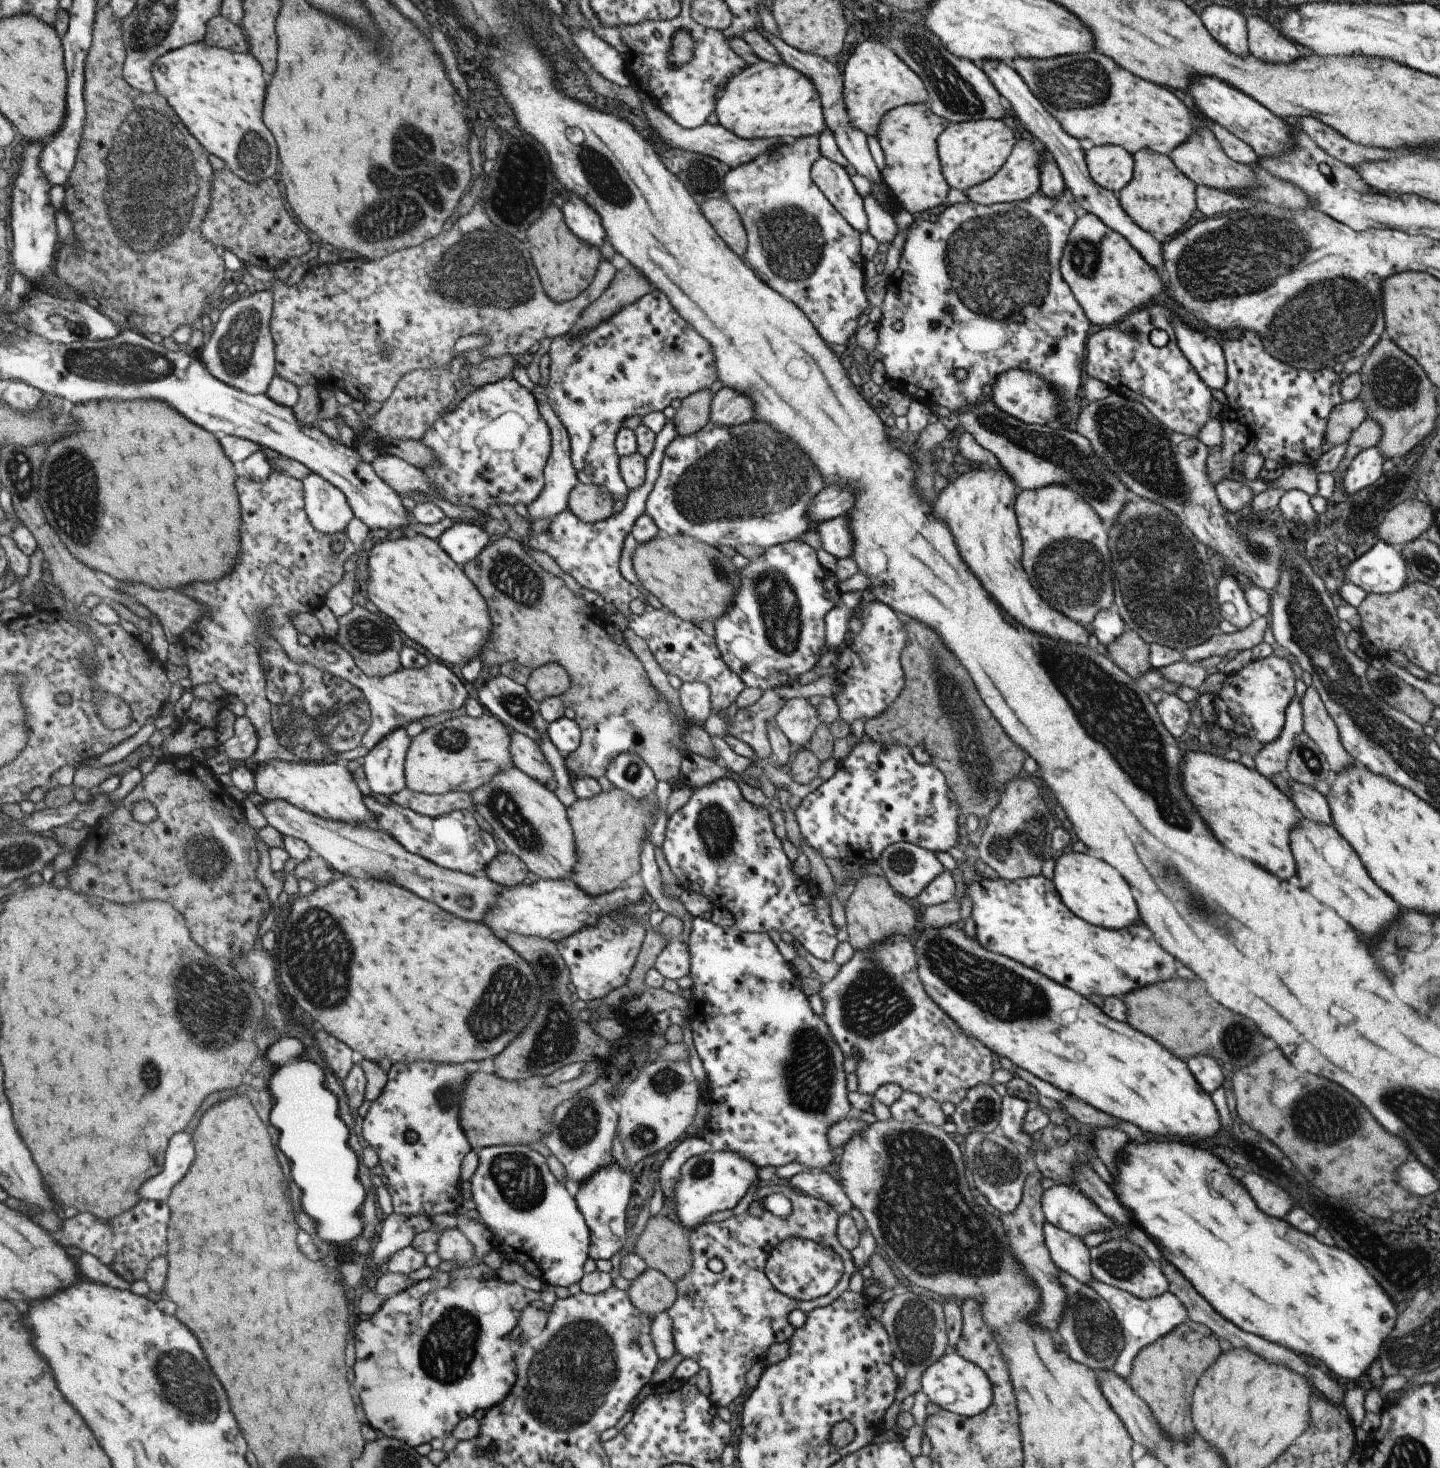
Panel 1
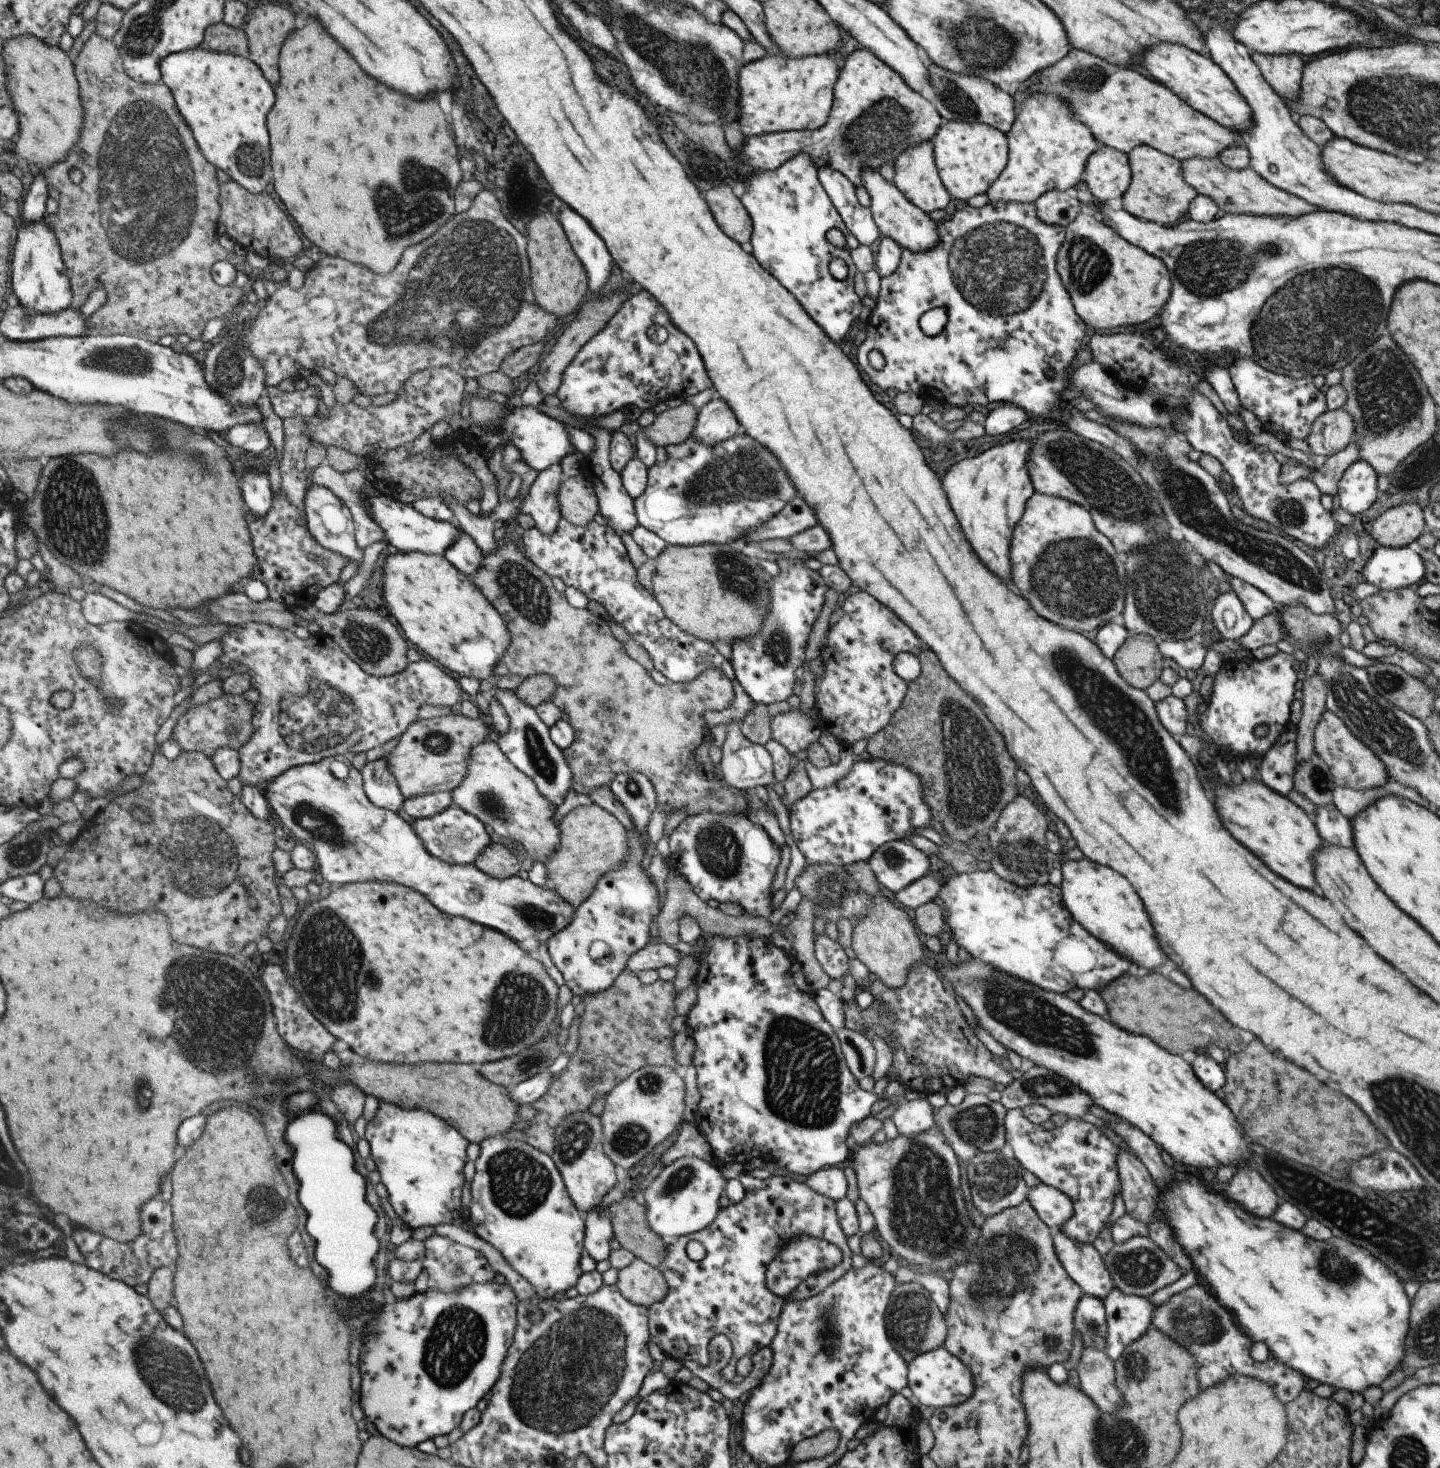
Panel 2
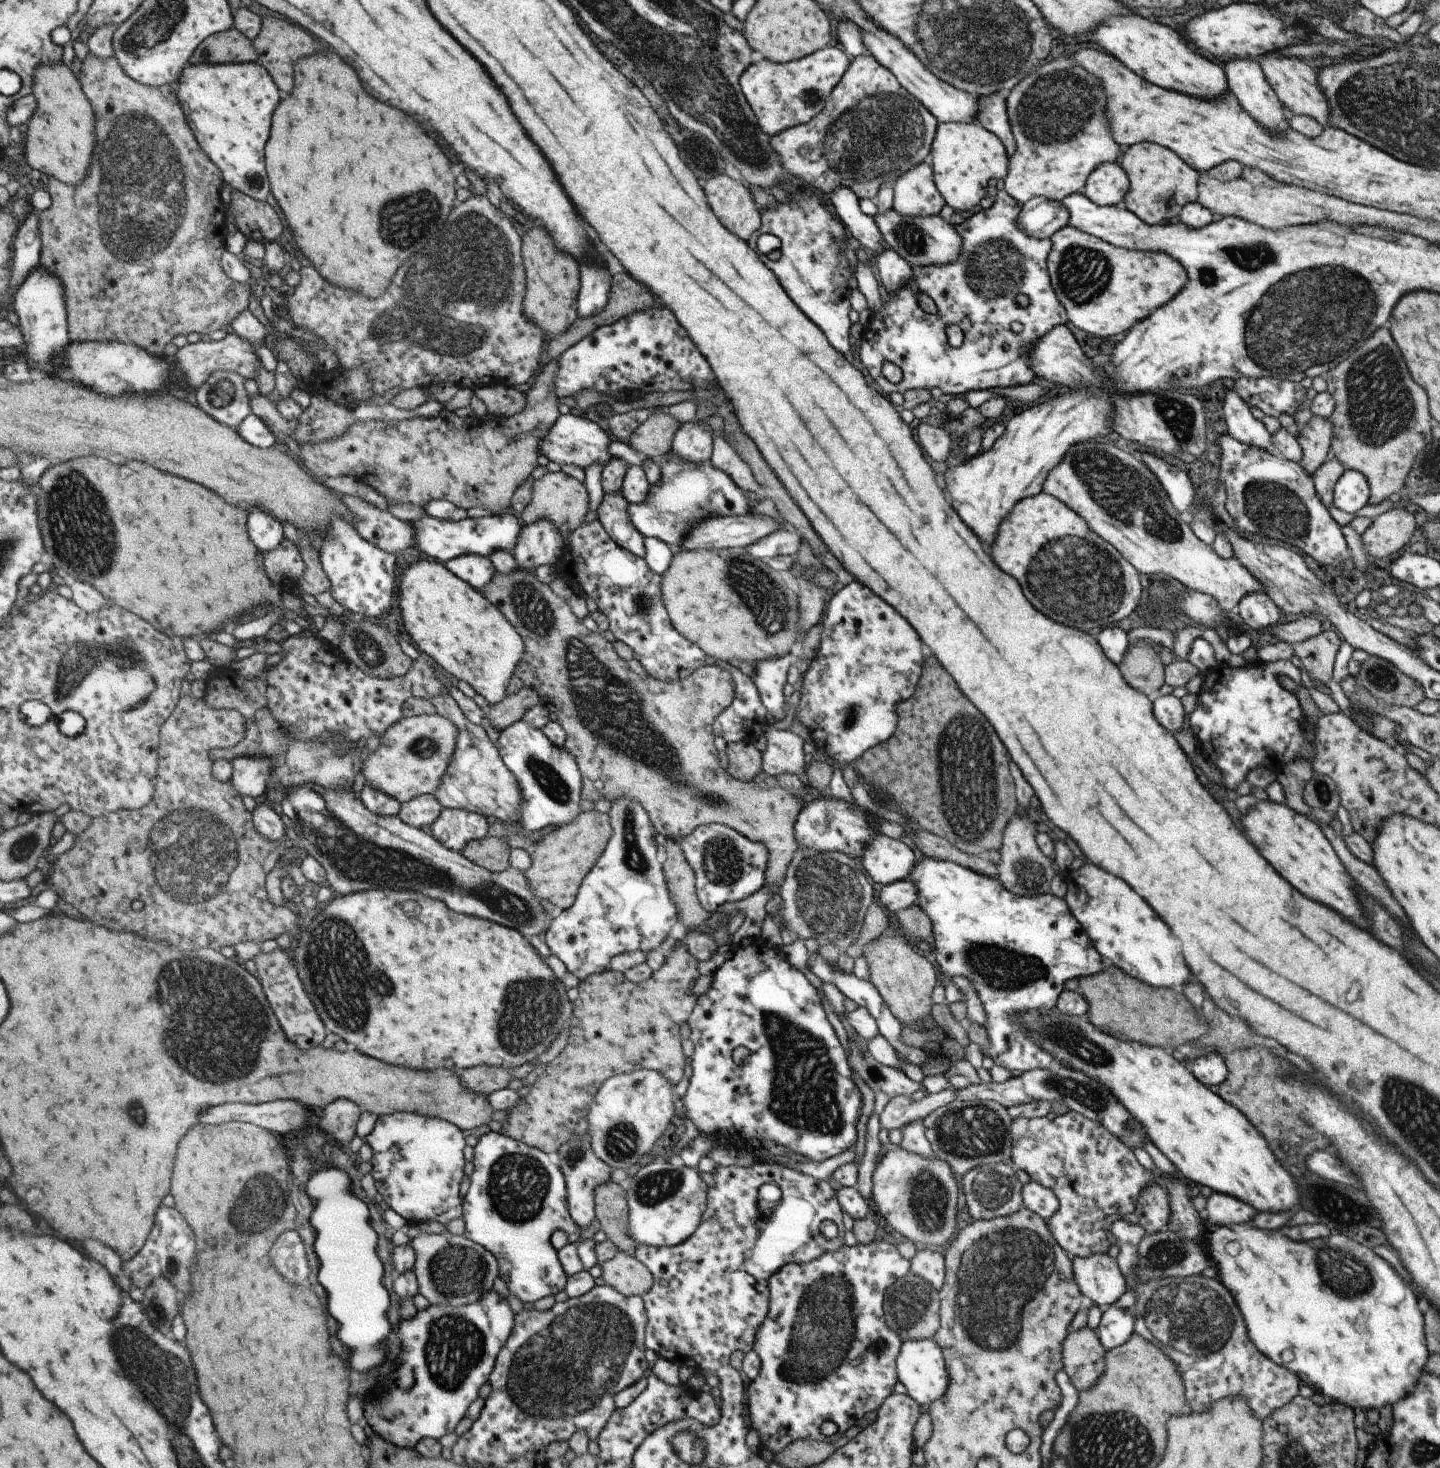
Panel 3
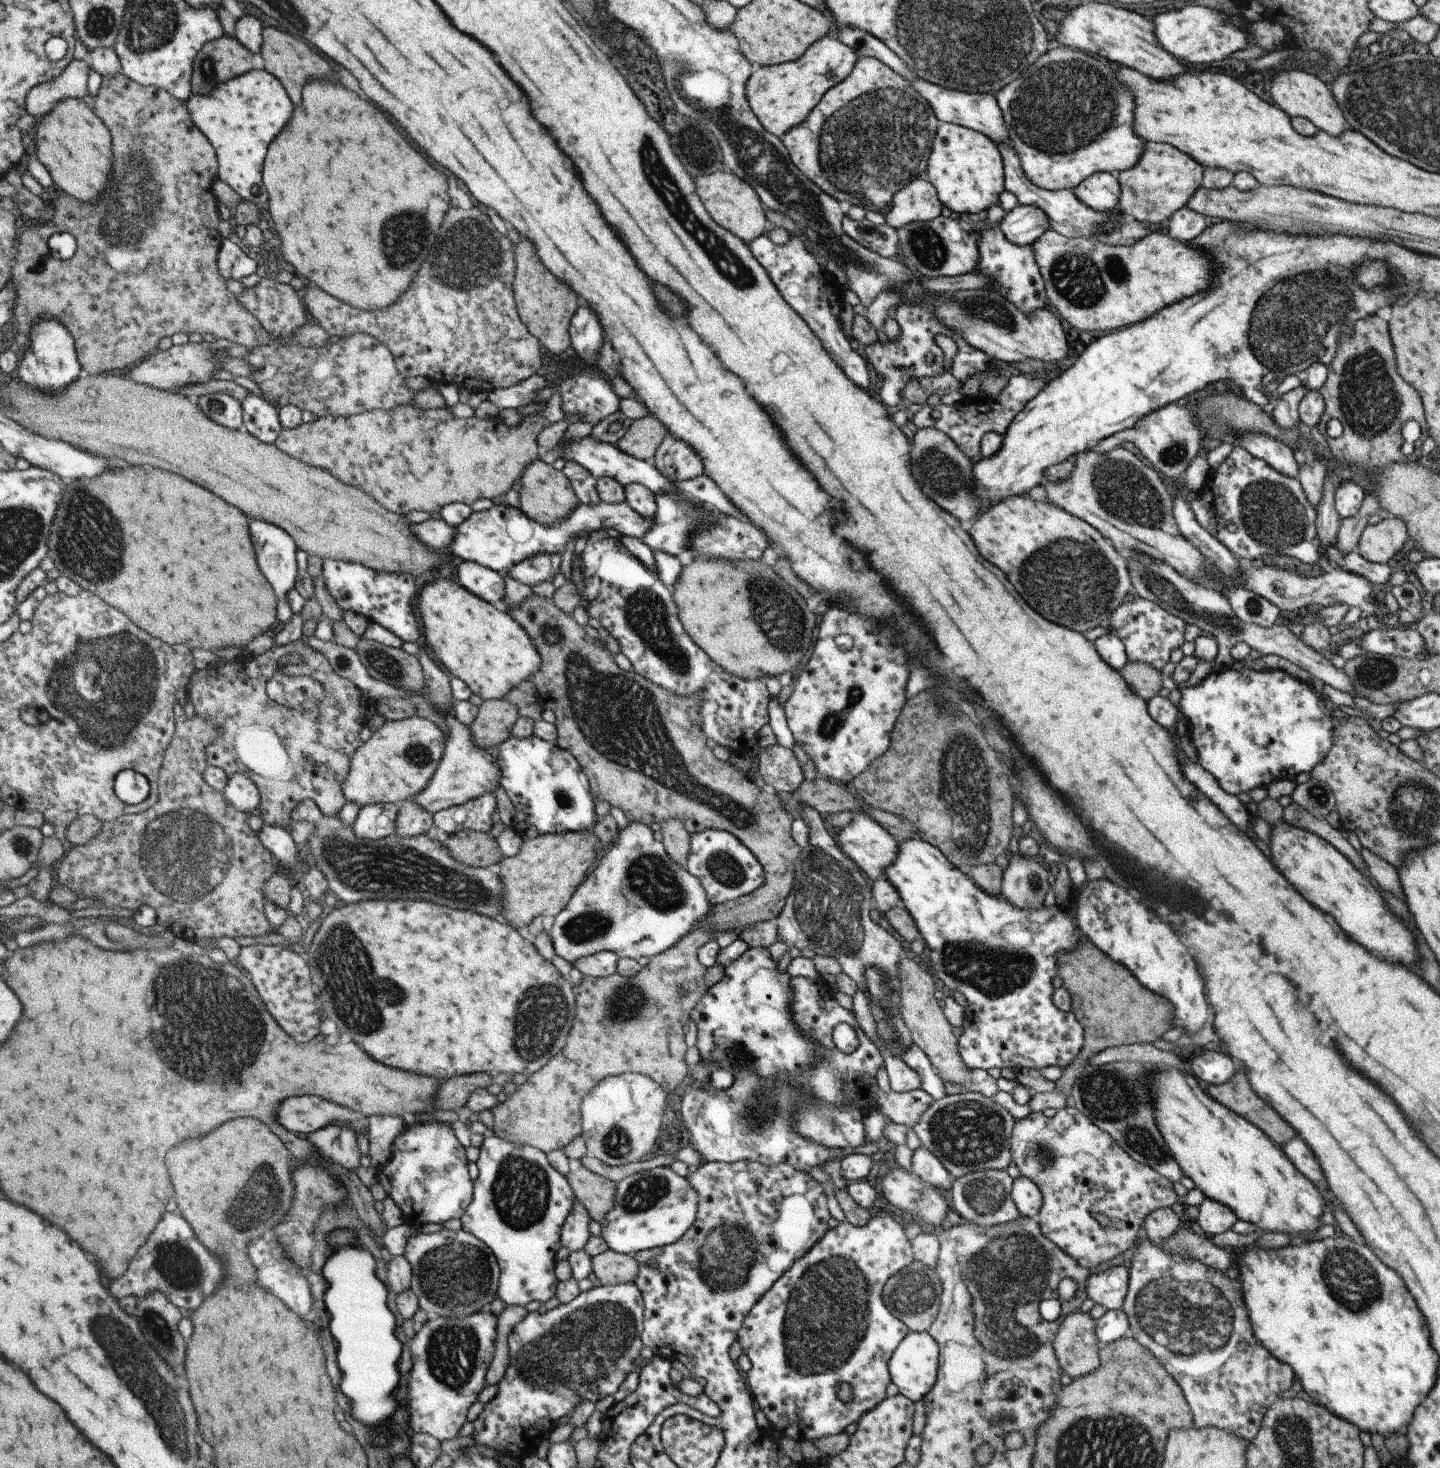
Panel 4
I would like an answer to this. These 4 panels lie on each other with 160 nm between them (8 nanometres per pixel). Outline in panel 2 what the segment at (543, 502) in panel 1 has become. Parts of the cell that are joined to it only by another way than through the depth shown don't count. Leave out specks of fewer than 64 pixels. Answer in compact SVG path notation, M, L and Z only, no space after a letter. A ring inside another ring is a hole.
M557 462L541 471L530 486L524 503L511 518L515 519L519 514L527 513L534 518L536 527L544 535L554 534L561 518L557 491L563 478L562 468Z

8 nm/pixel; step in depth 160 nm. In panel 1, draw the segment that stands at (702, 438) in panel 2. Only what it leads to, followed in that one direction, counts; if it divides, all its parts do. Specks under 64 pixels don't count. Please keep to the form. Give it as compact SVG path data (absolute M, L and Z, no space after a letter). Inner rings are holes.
M722 387L710 400L710 420L714 425L738 425L753 416L751 402L731 388Z

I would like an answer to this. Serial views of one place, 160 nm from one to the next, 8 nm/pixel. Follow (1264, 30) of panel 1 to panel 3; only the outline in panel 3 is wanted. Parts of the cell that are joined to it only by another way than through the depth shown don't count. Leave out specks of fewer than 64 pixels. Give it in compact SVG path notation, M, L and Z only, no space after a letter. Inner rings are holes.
M1277 53L1261 56L1258 65L1283 107L1291 110L1294 115L1314 118L1323 128L1328 126L1328 106L1323 93L1319 90L1315 68L1301 62L1299 57L1287 57Z

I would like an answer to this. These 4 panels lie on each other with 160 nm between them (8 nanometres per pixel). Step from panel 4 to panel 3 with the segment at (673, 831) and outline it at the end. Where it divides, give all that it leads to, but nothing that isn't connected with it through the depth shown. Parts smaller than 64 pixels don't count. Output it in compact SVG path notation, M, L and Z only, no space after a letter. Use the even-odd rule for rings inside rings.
M666 838L664 847L666 859L662 863L662 873L670 899L677 906L677 921L687 929L699 927L710 918L710 913L698 903L694 872L684 859L677 840Z

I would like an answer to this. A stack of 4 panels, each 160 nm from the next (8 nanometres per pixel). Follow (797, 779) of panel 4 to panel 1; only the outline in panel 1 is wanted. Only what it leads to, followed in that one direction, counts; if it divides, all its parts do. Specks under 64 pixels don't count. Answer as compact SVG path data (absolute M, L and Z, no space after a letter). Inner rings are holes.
M793 697L778 708L773 718L789 742L805 747L819 723L815 709L806 698Z

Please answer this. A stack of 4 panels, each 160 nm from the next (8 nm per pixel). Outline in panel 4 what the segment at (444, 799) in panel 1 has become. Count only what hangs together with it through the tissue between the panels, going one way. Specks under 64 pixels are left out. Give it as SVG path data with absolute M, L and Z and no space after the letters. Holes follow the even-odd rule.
M407 799L400 804L396 832L403 836L424 835L435 825L434 814L417 801Z

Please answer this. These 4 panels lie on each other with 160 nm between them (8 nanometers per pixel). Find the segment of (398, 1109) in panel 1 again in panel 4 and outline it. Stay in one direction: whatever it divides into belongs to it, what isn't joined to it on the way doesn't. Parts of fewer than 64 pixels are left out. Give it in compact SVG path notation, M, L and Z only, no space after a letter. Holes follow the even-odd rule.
M405 1119L406 1129L394 1138L390 1159L378 1167L379 1184L402 1208L407 1224L414 1228L463 1218L474 1195L465 1146L455 1136L451 1123Z

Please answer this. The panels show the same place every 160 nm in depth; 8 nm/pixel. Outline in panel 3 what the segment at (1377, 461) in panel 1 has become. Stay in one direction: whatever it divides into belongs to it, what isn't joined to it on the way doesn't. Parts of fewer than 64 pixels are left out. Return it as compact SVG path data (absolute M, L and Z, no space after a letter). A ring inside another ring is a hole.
M1345 469L1332 488L1332 505L1349 514L1363 513L1370 492L1366 478L1358 470Z

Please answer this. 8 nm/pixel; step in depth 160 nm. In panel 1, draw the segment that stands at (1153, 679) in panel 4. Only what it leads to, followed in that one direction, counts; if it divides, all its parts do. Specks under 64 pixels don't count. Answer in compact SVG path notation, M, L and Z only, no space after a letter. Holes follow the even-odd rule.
M1125 628L1117 638L1106 644L1103 651L1111 662L1135 680L1151 667L1148 646L1133 630Z

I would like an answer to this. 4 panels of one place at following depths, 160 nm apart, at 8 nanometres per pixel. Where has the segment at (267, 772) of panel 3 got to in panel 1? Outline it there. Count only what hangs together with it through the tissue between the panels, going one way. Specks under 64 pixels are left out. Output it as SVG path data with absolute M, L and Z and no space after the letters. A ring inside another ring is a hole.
M275 468L265 482L243 475L237 488L243 508L239 560L229 576L219 582L195 582L183 588L202 605L204 615L182 634L181 642L189 652L186 666L194 685L216 682L226 694L232 694L245 704L245 714L253 721L260 736L254 756L258 765L275 759L313 761L321 765L365 759L396 728L409 726L429 714L453 712L465 706L469 690L445 664L432 660L420 669L402 668L386 677L370 677L335 639L319 639L303 646L294 625L295 616L328 607L329 591L344 579L345 562L357 548L346 531L327 534L315 528L306 511L304 482L290 473ZM337 541L342 542L344 548L335 554L331 544Z

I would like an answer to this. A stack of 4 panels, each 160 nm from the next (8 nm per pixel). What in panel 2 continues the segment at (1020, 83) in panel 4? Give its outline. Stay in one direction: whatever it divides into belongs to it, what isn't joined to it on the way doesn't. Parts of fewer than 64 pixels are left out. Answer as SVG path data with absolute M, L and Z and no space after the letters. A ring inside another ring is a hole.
M1036 91L1020 106L1011 128L1005 133L1008 142L1008 155L1003 170L984 192L989 202L1033 203L1044 192L1065 191L1081 180L1087 157L1096 151L1098 142L1090 134L1086 125L1074 121L1065 103L1057 95L1047 95Z

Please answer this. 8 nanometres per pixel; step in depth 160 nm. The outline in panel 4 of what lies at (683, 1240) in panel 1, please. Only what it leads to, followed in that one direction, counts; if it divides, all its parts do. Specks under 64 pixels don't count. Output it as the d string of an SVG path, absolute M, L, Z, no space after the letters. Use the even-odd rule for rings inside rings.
M579 1160L568 1164L566 1180L595 1222L602 1223L606 1214L613 1208L615 1183L587 1170Z

